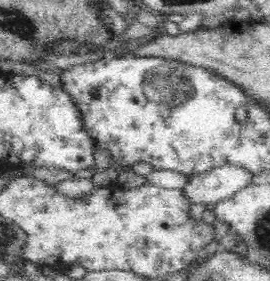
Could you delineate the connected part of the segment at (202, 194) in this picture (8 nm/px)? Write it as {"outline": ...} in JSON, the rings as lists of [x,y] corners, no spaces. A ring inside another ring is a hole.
{"outline":[[[223,165],[190,177],[185,192],[192,203],[216,204],[252,183],[254,174],[242,165]]]}

